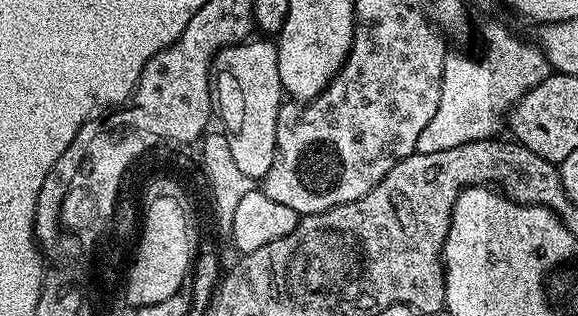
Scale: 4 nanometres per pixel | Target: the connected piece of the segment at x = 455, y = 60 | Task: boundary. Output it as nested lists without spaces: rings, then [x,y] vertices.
[[[509,32],[487,33],[485,49],[474,60],[461,52],[450,51],[443,66],[439,106],[423,134],[419,134],[416,151],[419,154],[439,154],[439,150],[451,150],[472,140],[496,137],[509,109],[523,98],[523,94],[539,86],[550,72],[547,58],[536,43],[524,44]]]

